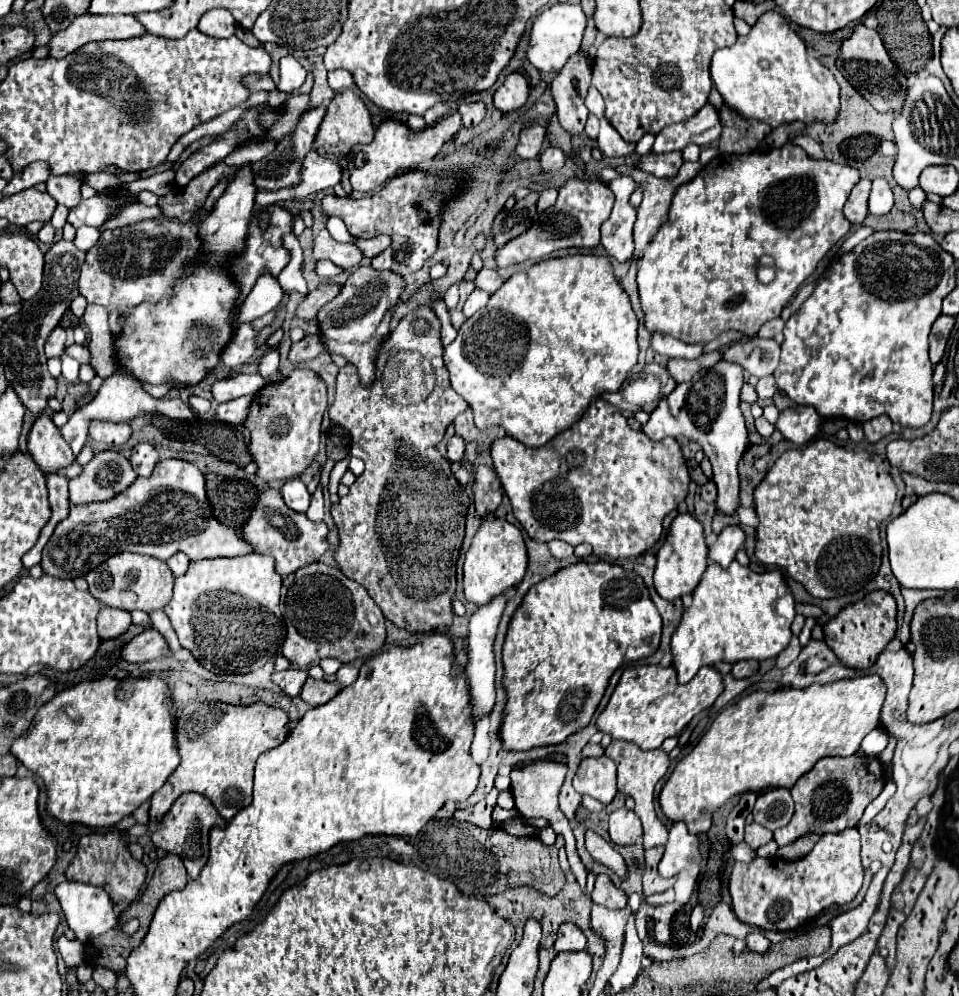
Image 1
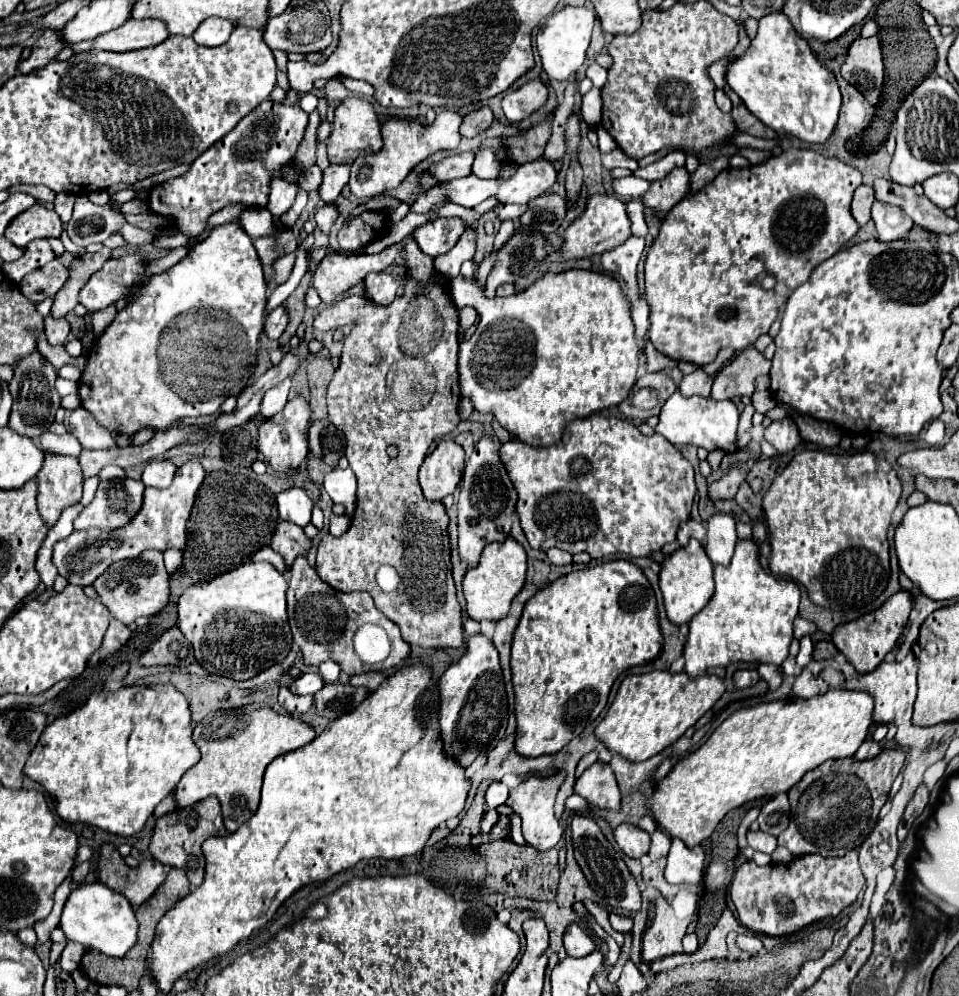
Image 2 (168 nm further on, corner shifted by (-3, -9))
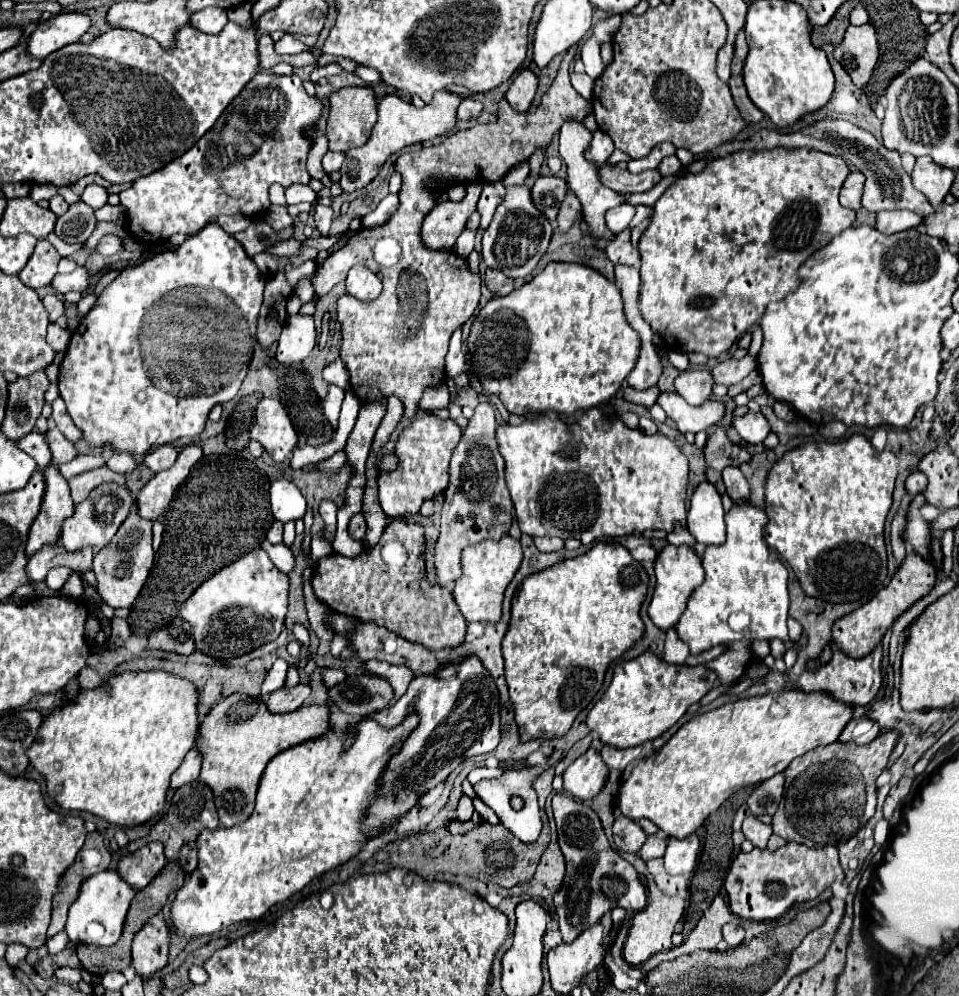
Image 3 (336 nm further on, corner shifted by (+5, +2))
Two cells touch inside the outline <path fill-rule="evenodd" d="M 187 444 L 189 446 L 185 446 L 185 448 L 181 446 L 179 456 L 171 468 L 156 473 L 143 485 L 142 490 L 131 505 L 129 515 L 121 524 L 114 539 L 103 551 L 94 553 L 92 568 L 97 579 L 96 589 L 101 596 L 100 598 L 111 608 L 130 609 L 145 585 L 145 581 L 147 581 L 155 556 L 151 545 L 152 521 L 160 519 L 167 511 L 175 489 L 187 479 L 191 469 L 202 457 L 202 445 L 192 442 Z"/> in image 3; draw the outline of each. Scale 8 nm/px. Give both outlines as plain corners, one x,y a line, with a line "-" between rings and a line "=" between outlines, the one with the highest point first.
187,443
189,446
181,446
179,456
167,470
156,473
147,481
139,495
136,496
138,515
142,518
155,521
160,519
167,511
175,489
187,479
188,474
202,457
202,445
199,443
=
134,500
129,515
121,524
114,539
103,551
94,553
92,561
93,572
95,572
97,579
96,589
101,596
100,598
111,608
130,609
130,606
139,596
145,581
147,581
152,564
154,564
155,552
151,543
152,520
138,515
138,504

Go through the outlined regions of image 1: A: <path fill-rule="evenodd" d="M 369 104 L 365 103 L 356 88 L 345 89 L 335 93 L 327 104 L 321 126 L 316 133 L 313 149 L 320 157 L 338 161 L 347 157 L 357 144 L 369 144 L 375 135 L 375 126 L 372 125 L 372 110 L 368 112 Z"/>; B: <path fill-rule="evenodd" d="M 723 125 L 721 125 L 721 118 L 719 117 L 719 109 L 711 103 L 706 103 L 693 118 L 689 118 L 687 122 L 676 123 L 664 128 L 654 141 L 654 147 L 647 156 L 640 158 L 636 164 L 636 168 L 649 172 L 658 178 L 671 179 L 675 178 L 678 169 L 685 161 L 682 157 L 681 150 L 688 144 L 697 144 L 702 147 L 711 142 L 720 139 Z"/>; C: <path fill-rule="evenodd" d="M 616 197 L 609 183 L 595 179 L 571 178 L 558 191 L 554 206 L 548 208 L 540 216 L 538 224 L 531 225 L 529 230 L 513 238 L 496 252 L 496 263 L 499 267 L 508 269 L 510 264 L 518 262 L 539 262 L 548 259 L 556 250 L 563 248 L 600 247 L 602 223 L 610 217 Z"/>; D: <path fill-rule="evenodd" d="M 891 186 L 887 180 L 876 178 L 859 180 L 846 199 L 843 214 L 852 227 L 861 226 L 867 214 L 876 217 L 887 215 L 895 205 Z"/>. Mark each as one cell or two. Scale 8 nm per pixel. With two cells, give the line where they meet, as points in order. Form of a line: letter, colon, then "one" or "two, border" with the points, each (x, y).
A: one
B: two, border (650, 151), (662, 152), (674, 149), (680, 151)
C: one
D: two, border (871, 181), (867, 199), (867, 210), (869, 212)

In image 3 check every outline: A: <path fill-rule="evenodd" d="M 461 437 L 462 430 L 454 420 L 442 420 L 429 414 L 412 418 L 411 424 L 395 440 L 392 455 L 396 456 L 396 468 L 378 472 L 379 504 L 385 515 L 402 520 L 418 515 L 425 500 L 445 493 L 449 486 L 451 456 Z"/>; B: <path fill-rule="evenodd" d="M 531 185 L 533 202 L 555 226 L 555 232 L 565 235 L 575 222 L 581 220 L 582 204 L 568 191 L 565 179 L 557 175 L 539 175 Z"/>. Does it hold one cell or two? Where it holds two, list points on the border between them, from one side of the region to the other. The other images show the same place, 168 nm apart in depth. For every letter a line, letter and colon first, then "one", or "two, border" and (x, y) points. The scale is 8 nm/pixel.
A: one
B: two, border (568, 191), (558, 208), (555, 225)

